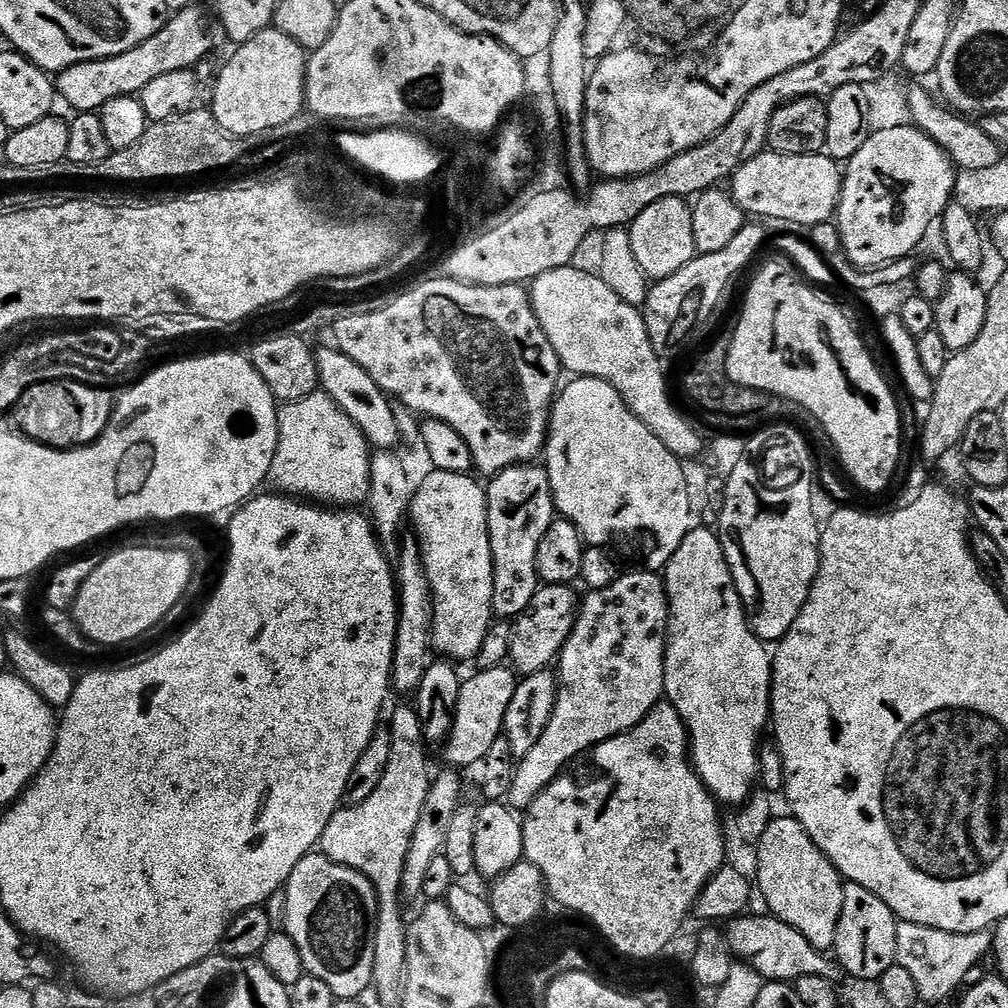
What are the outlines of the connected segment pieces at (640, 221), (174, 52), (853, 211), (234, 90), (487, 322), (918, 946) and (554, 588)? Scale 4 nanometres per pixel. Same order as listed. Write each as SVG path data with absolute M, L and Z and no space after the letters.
M683 196L662 198L654 206L646 206L627 231L634 255L649 281L670 278L698 255L694 246L692 204Z
M199 6L174 12L165 20L162 30L146 42L134 46L134 50L123 52L101 60L87 60L70 66L55 77L54 83L61 101L64 100L76 112L95 112L106 106L114 98L136 96L162 74L174 74L174 70L195 69L196 64L213 55L212 49L213 17L207 16Z
M905 123L892 128L875 129L872 135L866 138L866 142L862 142L862 150L858 150L858 154L854 154L846 161L846 167L843 169L842 175L844 184L840 187L840 205L836 208L834 223L840 229L842 246L844 247L844 253L848 255L848 261L856 268L871 270L882 268L886 264L893 264L896 260L900 260L904 256L912 256L915 253L914 250L923 242L924 235L931 230L932 223L935 220L937 223L943 217L944 211L948 209L949 204L953 203L958 169L951 158L944 153L942 146L938 146L938 142L931 140L919 128Z
M271 26L263 32L257 32L255 36L235 49L237 52L223 61L217 75L217 90L214 102L210 107L216 115L216 121L230 134L235 136L249 136L250 134L262 134L266 130L274 130L274 126L282 126L290 122L299 112L305 111L304 87L306 86L306 70L308 69L308 56L306 49L298 46L294 38L286 38L276 28Z
M443 278L424 280L421 284L414 285L409 292L401 291L398 300L391 303L386 310L368 314L359 312L351 318L339 319L330 329L330 336L336 339L333 340L335 347L339 348L342 354L346 354L346 358L354 358L354 362L358 362L358 366L362 366L362 370L366 370L366 374L370 374L370 378L374 378L374 382L395 403L406 405L411 412L416 413L417 417L441 420L454 426L454 430L458 430L458 434L462 434L462 438L466 438L466 446L470 446L472 451L473 469L481 477L497 476L499 472L515 464L531 464L537 459L536 455L539 452L541 455L545 451L552 405L562 384L562 379L560 380L562 365L554 346L550 346L550 338L546 338L546 334L534 314L531 295L521 285L470 286Z
M905 920L897 923L896 933L896 963L914 977L914 982L918 985L920 1004L924 1006L940 1004L948 999L951 1001L965 987L966 974L970 974L970 970L981 963L980 959L984 955L989 955L992 946L992 936L988 932L958 934L930 926L918 926Z
M544 584L537 588L530 606L526 606L523 614L515 617L512 624L508 660L511 667L521 677L545 671L551 665L548 663L551 660L553 663L566 646L566 642L576 625L578 615L576 590L575 587L567 584Z

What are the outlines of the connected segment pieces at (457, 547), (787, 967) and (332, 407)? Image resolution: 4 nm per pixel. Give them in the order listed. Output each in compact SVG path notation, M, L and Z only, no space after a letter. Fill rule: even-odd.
M429 473L414 494L410 524L416 527L414 535L420 541L420 557L432 591L432 647L437 653L445 652L449 661L472 662L494 623L488 493L475 475Z
M743 914L727 925L728 945L732 947L733 957L747 962L756 972L760 972L768 982L794 982L798 978L826 978L839 981L842 969L831 955L818 951L794 926L786 926L778 917L771 914L750 916Z
M323 390L311 392L306 398L285 403L278 411L278 450L268 472L275 491L297 498L307 498L324 506L360 506L367 501L370 490L372 452L368 439L358 426Z

